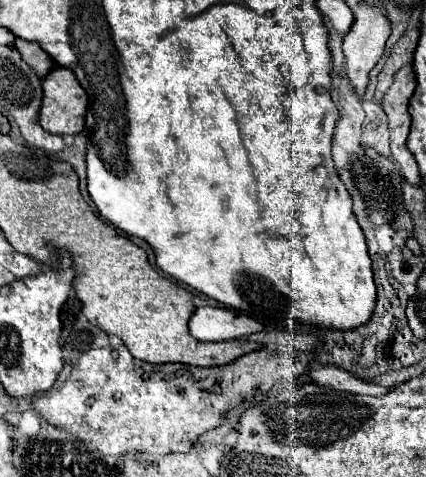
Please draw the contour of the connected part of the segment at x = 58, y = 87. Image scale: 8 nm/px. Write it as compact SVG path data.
M56 67L44 79L44 101L40 123L46 131L58 135L82 133L88 109L88 95L78 83L74 71Z

